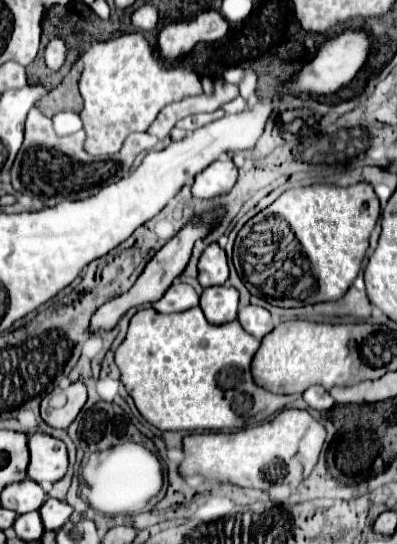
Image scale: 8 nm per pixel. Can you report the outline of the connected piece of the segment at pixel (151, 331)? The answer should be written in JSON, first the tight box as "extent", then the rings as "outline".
{"extent":[115,308,287,430],"outline":[[[201,308],[177,314],[139,310],[127,336],[115,350],[121,382],[141,416],[159,430],[233,430],[263,422],[285,408],[287,396],[259,388],[251,378],[251,358],[259,340],[247,334],[237,320],[225,326],[209,324]]]}

